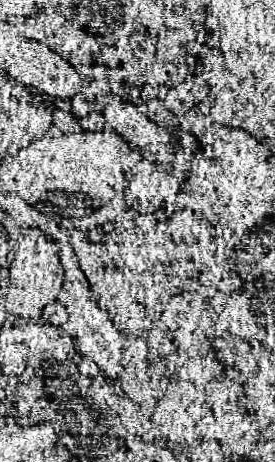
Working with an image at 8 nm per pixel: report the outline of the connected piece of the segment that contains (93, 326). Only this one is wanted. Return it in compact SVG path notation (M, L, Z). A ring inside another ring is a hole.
M57 238L57 240L59 240L59 248L61 248L61 264L63 264L63 270L65 270L63 282L61 282L59 292L57 292L57 300L67 310L67 318L71 322L71 334L73 334L73 338L77 342L77 350L81 352L81 356L91 360L107 380L119 380L121 370L123 370L123 362L121 362L121 354L123 354L121 334L113 326L111 316L95 306L95 302L93 302L91 294L89 294L87 278L85 278L83 270L79 268L77 258L71 254L69 246L65 244L65 240L61 240L61 238Z

